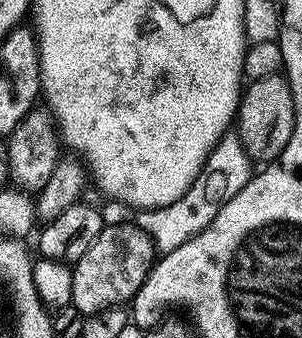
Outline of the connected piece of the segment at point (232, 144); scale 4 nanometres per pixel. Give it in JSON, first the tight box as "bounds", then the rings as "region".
{"bounds":[134,133,253,253],"region":[[[225,133],[217,140],[212,152],[208,154],[208,159],[200,168],[194,185],[190,185],[190,189],[181,199],[165,207],[141,210],[137,214],[140,216],[135,217],[134,223],[149,236],[153,248],[157,252],[163,253],[178,249],[178,245],[190,241],[190,237],[194,237],[199,231],[206,229],[206,225],[210,225],[210,221],[214,221],[218,209],[222,209],[222,205],[226,205],[226,201],[230,201],[230,197],[237,195],[248,184],[253,174],[253,160],[249,158],[239,135]]]}

